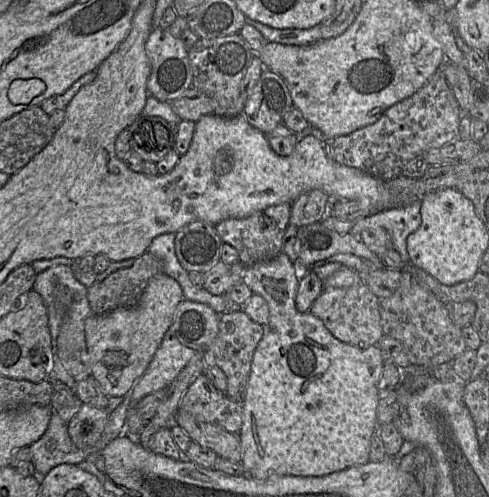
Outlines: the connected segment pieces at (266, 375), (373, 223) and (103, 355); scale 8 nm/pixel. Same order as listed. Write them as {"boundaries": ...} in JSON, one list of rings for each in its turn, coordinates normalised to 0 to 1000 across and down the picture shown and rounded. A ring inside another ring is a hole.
{"boundaries":[[[[581,509],[501,535],[493,567],[546,608],[548,648],[528,688],[495,809],[497,853],[485,873],[501,954],[524,968],[573,958],[656,960],[755,930],[759,883],[773,873],[773,767],[785,718],[771,694],[738,702],[697,688],[634,628],[605,624],[609,559],[603,533]]],[[[845,400],[828,412],[804,414],[767,431],[734,439],[722,447],[716,465],[728,483],[746,461],[785,459],[802,487],[802,501],[810,503],[820,521],[836,531],[832,507],[832,477],[861,453],[861,402]]],[[[321,549],[305,563],[280,614],[188,632],[174,642],[186,757],[219,797],[254,799],[294,753],[374,602],[364,567],[342,551]]]]}

